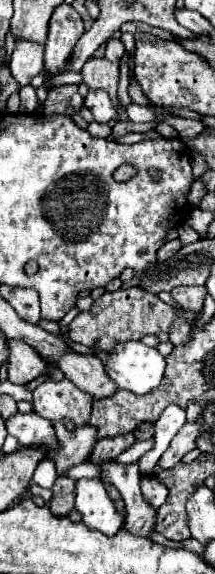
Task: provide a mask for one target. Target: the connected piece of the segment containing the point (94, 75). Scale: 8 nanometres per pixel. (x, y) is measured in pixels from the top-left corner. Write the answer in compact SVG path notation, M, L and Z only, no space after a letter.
M91 58L83 70L83 82L89 86L89 88L101 88L105 90L111 100L113 100L113 106L119 108L119 96L117 96L117 86L119 86L119 64L115 62L109 62L105 58Z

